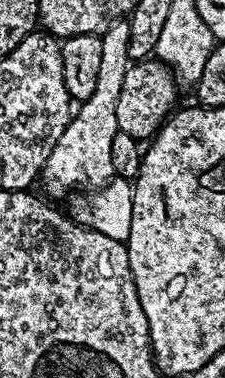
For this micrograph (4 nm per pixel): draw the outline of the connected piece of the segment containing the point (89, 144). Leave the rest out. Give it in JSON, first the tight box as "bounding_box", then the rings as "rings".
{"bounding_box":[44,22,131,191],"rings":[[[128,22],[112,23],[101,36],[103,54],[99,64],[99,77],[95,79],[95,93],[87,97],[76,108],[70,118],[67,129],[63,129],[63,137],[51,149],[51,157],[45,162],[44,178],[49,178],[57,187],[65,191],[73,191],[76,187],[96,189],[104,187],[114,178],[111,165],[111,141],[115,141],[117,117],[115,107],[119,105],[119,93],[123,90],[123,79],[127,77],[127,69],[131,66],[129,58],[129,42],[131,29]]]}

